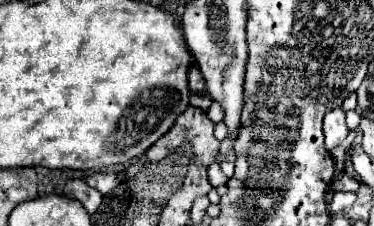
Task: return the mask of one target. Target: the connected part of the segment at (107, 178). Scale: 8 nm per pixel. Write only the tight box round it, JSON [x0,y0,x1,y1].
[87,172,117,194]

